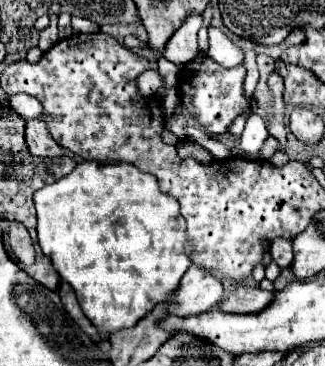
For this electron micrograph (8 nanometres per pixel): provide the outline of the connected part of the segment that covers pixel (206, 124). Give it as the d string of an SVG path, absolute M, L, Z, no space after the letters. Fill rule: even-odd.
M198 55L194 61L186 63L180 75L180 103L182 107L212 135L220 135L226 133L228 127L232 125L232 121L244 111L248 109L248 101L242 93L242 83L246 77L246 69L244 67L232 67L226 69L222 65L218 65L216 61L212 61L206 55Z

